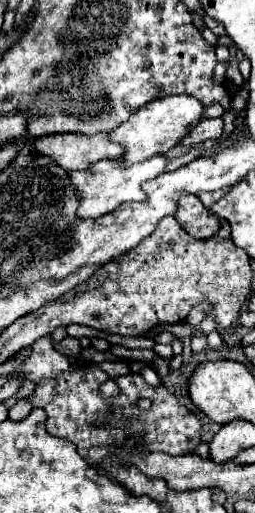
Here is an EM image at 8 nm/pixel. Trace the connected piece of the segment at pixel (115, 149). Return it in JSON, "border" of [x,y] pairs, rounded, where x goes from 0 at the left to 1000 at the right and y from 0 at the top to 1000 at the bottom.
{"border":[[[247,259],[247,263],[176,263],[122,279],[137,298],[184,302],[216,310],[216,322],[239,322],[255,333],[333,329],[341,322],[396,310],[459,310],[482,302],[475,283],[427,271],[427,259],[373,263],[310,263],[310,259]]]}

